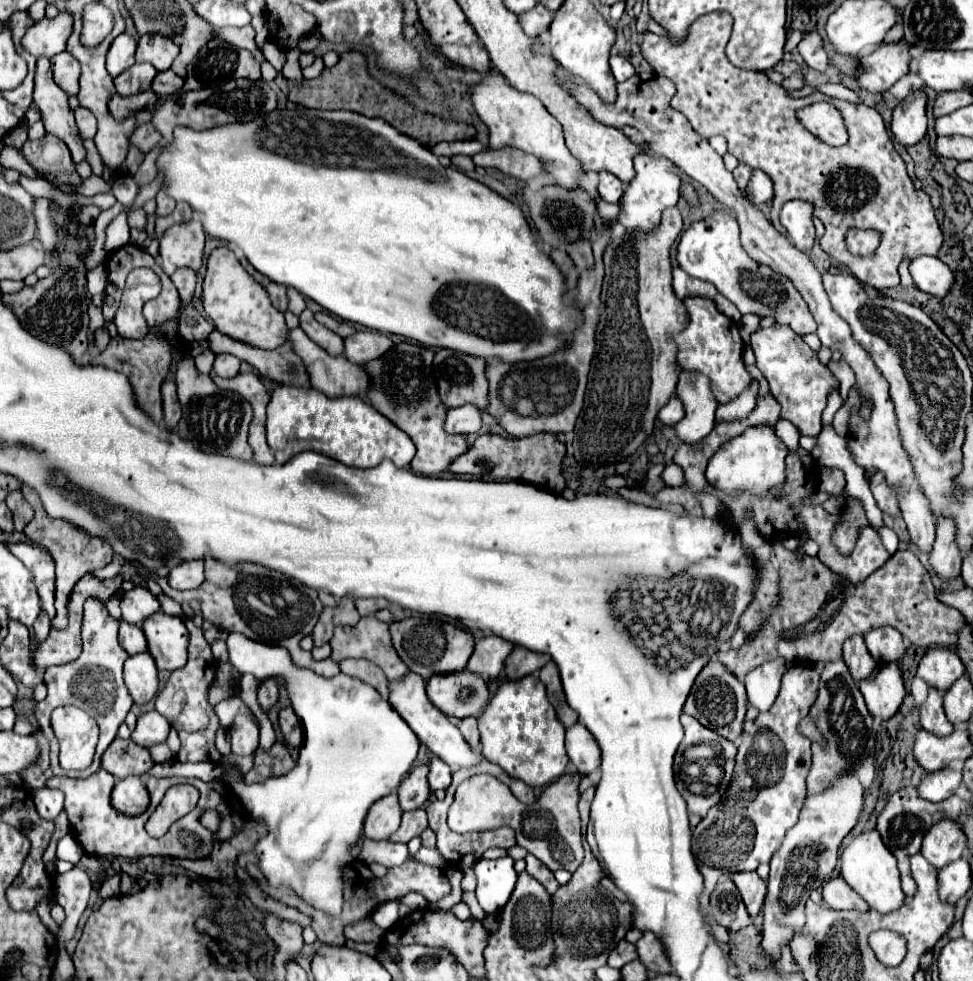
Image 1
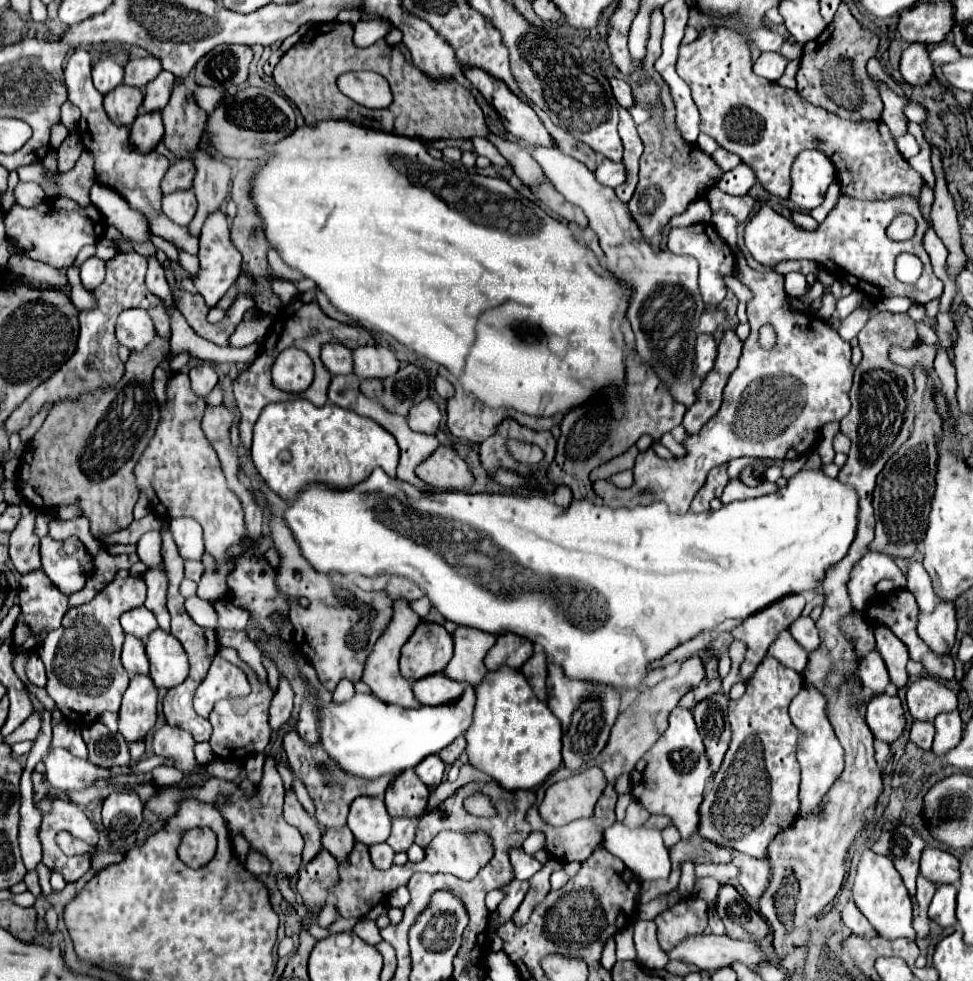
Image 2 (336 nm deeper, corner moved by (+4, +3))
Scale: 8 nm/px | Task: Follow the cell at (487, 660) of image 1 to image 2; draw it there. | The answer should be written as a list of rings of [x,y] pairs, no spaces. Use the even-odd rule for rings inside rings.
[[[457,628],[453,634],[455,640],[455,654],[447,668],[443,670],[445,676],[457,680],[457,682],[469,682],[473,686],[481,684],[481,680],[487,674],[487,668],[483,664],[485,654],[495,644],[497,636],[489,632],[479,632],[477,628]]]

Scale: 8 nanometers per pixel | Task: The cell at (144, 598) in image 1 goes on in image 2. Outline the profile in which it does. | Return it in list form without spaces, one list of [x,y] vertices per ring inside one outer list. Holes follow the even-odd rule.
[[[139,606],[121,616],[121,626],[123,626],[125,634],[133,634],[133,636],[145,640],[149,636],[149,632],[153,632],[157,628],[157,620],[145,606]]]

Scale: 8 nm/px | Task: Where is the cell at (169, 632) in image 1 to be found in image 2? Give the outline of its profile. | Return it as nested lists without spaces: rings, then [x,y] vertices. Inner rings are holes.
[[[157,628],[145,640],[145,648],[151,664],[151,678],[157,688],[173,688],[185,680],[189,662],[175,636]]]

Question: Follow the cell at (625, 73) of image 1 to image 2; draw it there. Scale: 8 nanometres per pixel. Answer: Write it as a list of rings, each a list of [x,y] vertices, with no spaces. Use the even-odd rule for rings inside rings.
[[[611,78],[611,88],[613,88],[613,94],[617,98],[617,102],[623,106],[623,108],[631,108],[633,106],[633,96],[631,96],[631,86],[625,82],[625,80],[619,80],[619,78]]]

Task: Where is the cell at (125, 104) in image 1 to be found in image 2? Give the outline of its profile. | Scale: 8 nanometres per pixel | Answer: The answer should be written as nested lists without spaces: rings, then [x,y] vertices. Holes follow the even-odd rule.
[[[143,112],[131,124],[129,140],[131,140],[133,148],[137,148],[143,154],[155,150],[155,146],[161,142],[161,138],[163,138],[161,112]]]

